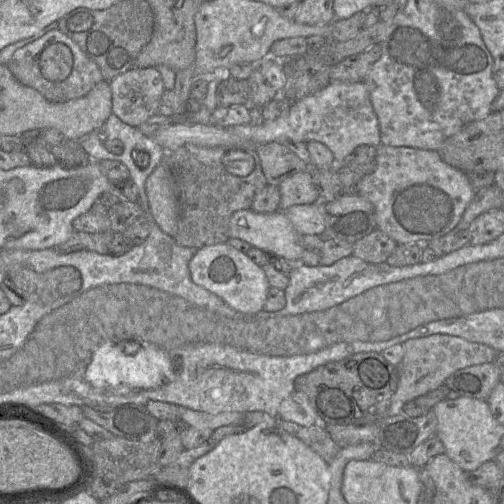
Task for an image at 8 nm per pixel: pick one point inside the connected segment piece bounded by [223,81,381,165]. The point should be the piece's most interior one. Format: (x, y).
(341, 116)

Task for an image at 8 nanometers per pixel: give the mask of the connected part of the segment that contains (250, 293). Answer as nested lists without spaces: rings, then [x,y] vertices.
[[[216,244],[199,249],[189,263],[189,270],[194,283],[221,298],[232,309],[245,314],[264,309],[271,286],[263,268],[229,244]]]

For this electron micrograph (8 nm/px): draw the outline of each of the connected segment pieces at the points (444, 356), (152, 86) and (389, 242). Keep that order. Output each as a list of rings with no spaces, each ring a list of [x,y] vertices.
[[[443,334],[409,339],[402,345],[404,355],[396,367],[398,387],[392,396],[388,416],[402,414],[403,406],[406,403],[444,385],[445,380],[455,371],[478,364],[493,363],[499,354],[488,345]]]
[[[155,67],[130,69],[112,79],[109,85],[112,113],[134,128],[157,114],[165,91],[162,76]]]
[[[379,229],[353,244],[353,256],[368,263],[384,263],[398,243]]]

